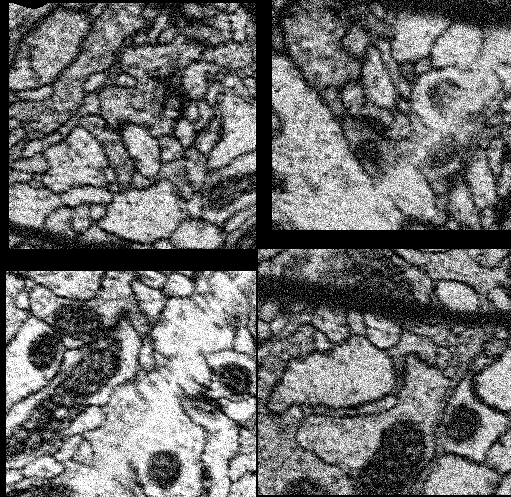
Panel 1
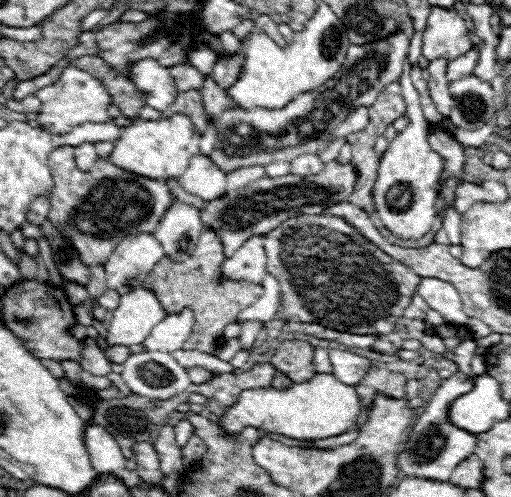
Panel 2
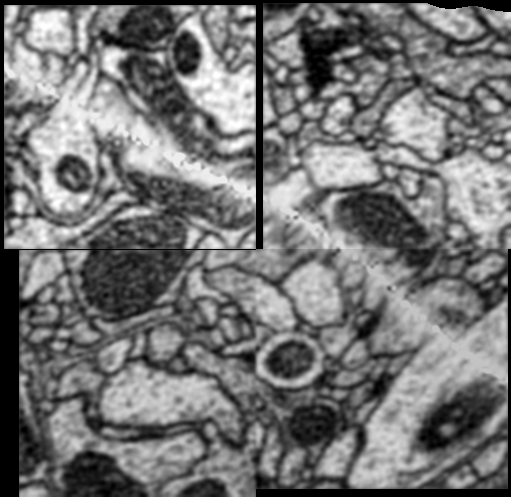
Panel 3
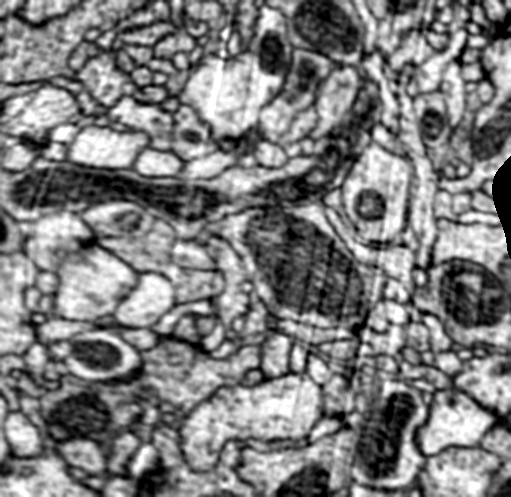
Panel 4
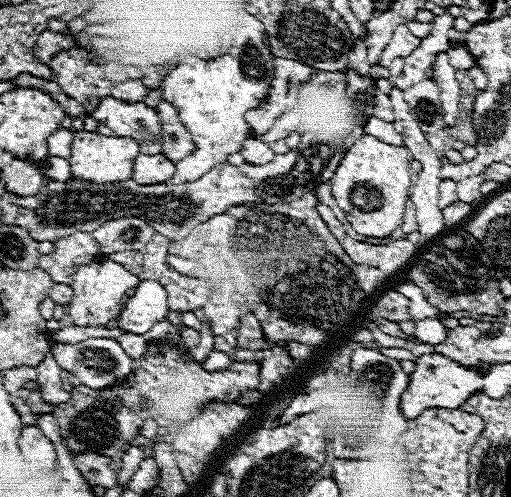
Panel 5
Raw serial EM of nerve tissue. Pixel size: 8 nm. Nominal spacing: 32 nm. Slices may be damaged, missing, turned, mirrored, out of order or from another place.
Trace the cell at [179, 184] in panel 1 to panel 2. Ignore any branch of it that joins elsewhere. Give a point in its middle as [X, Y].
[189, 102]

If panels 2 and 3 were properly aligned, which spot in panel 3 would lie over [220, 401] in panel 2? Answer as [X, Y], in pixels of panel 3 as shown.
[241, 394]

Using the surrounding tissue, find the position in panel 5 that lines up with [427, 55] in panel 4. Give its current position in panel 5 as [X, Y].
[412, 46]

